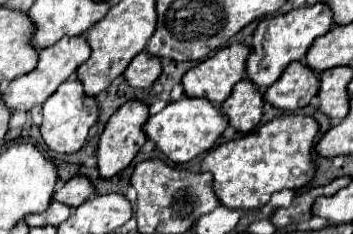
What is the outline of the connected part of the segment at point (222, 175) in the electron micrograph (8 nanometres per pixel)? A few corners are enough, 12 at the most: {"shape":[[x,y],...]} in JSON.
{"shape":[[279,116],[209,150],[223,206],[261,208],[309,184],[319,126]]}

